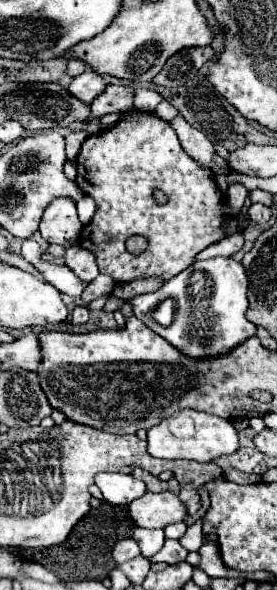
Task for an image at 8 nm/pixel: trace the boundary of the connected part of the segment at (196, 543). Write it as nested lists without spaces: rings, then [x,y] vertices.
[[[198,519],[194,525],[188,527],[186,535],[180,539],[180,543],[188,549],[188,551],[198,551],[202,547],[202,519]]]

